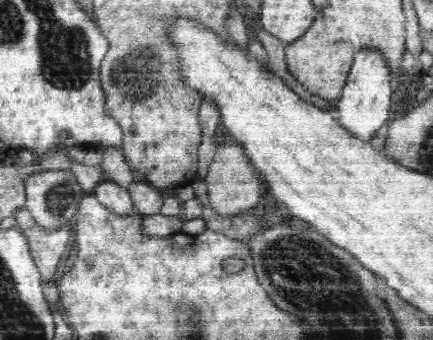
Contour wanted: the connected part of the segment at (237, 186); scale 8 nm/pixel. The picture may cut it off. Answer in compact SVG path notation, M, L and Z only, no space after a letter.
M233 142L219 144L212 161L207 178L204 178L207 180L207 192L211 208L219 216L239 215L243 208L247 212L251 212L253 206L259 204L263 184L260 184L261 177L257 176L257 172L254 171L253 165L249 163L249 159L246 158L242 148L237 148L237 144L233 144Z

